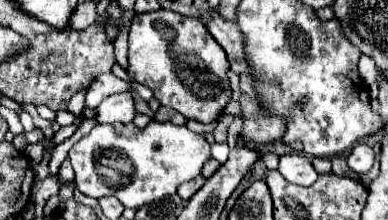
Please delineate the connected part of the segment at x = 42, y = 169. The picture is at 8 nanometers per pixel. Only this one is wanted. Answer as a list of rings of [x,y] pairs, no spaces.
[[[51,145],[49,150],[47,150],[44,153],[42,161],[40,162],[40,164],[33,168],[36,171],[35,172],[36,178],[44,179],[47,176],[51,175],[51,173],[49,172],[49,168],[48,168],[48,162],[50,160],[51,151],[54,147],[55,147],[55,145]]]

